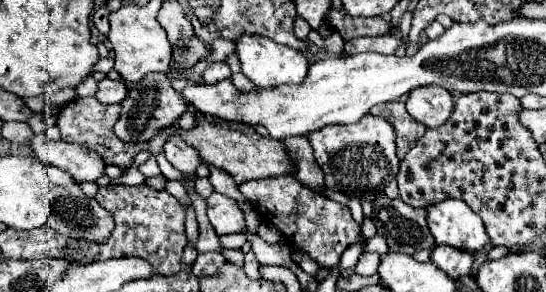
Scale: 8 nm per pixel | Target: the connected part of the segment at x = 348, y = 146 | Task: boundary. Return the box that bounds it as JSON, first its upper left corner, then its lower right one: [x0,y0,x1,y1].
[309,116,399,202]

